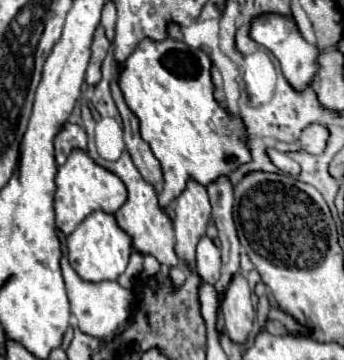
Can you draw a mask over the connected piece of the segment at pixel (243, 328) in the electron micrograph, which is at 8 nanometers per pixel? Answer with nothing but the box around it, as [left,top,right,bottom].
[222,274,254,344]

